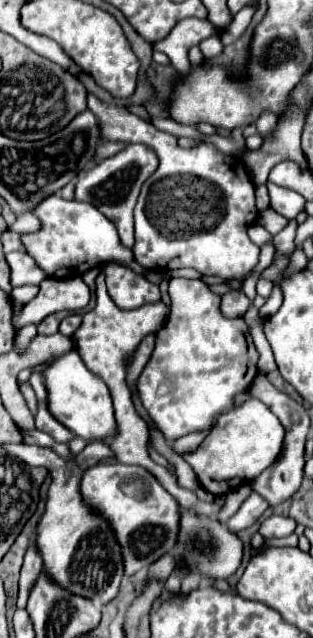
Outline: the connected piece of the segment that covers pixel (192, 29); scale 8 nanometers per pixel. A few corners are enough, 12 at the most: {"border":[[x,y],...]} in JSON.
{"border":[[186,18],[152,48],[178,74],[192,72],[188,50],[214,34],[208,20]]}

